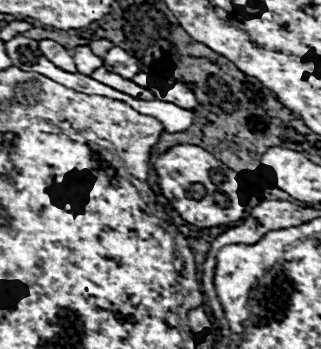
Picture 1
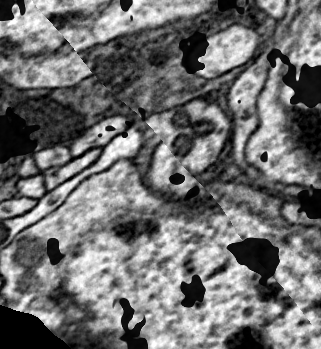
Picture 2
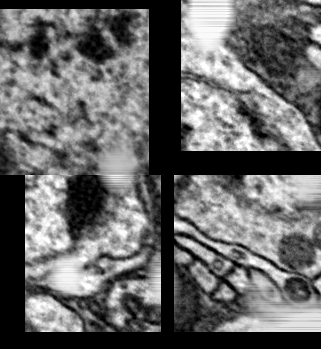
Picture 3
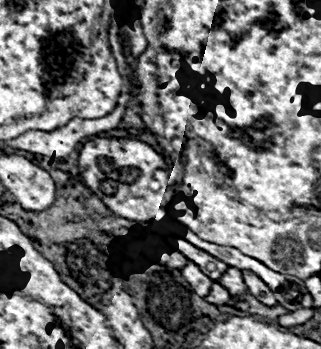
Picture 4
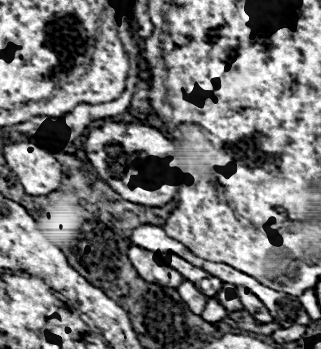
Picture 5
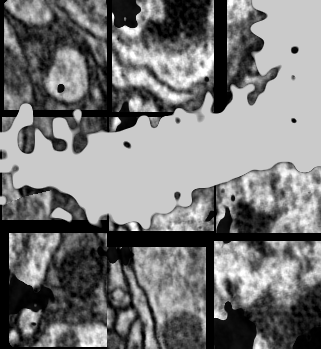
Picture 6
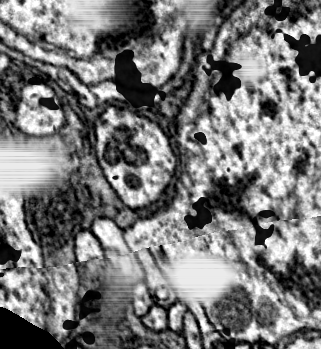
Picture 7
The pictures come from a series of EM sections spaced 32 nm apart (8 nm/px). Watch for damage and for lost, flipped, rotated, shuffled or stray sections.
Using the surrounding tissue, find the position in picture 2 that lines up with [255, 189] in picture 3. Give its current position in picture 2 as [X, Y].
[104, 243]

